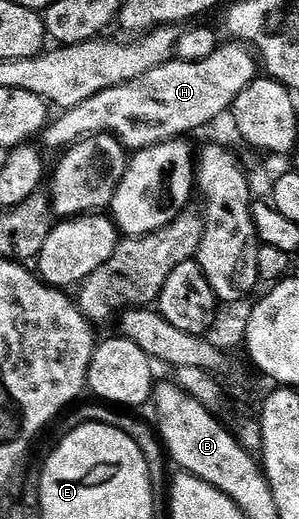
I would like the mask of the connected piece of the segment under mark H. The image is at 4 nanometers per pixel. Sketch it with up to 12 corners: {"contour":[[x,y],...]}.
{"contour":[[249,48],[166,64],[55,116],[41,144],[127,150],[205,130],[260,73]]}

